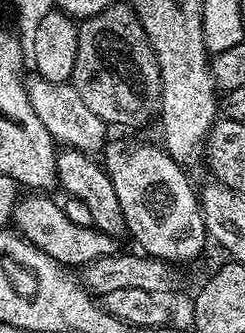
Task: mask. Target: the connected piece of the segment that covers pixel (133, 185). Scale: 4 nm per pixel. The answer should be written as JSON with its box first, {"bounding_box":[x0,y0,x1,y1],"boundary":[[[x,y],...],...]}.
{"bounding_box":[105,141,209,263],"boundary":[[[114,141],[106,146],[105,168],[113,187],[117,187],[117,200],[121,203],[121,212],[125,214],[129,237],[140,245],[138,248],[148,257],[170,263],[193,260],[202,251],[203,244],[208,244],[209,238],[203,222],[203,208],[199,205],[199,193],[187,178],[188,170],[177,164],[158,144],[130,145],[127,141]]]}

